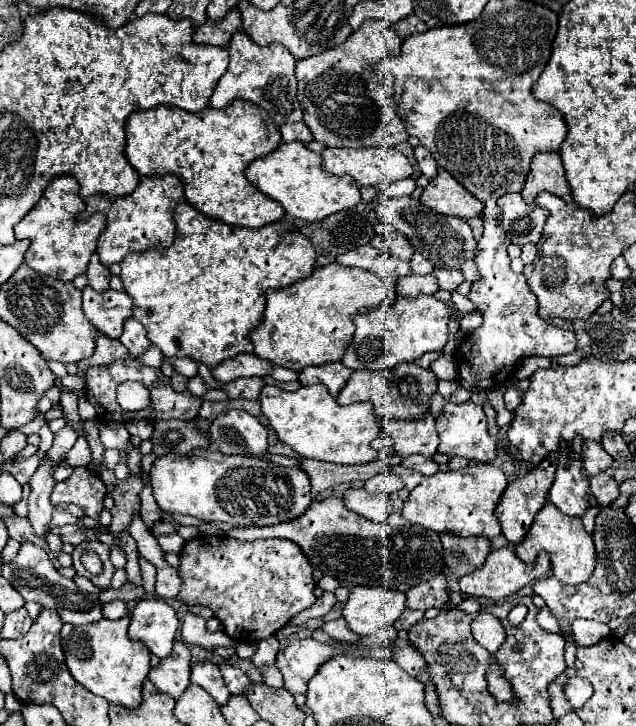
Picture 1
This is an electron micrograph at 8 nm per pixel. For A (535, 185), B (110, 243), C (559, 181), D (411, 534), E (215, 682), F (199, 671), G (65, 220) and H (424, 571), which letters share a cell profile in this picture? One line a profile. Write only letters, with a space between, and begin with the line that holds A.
A C
B
D H
E F
G

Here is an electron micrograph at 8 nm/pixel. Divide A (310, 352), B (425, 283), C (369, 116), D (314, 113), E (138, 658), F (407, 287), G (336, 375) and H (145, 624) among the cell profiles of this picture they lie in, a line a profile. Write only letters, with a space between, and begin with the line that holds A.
A
B F
C D
E
G
H

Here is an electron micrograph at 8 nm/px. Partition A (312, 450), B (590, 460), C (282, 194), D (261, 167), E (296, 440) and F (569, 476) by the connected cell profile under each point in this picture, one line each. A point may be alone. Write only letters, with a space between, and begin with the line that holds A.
A E
B
C D
F

